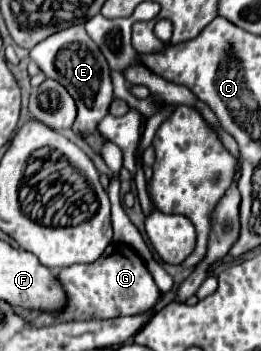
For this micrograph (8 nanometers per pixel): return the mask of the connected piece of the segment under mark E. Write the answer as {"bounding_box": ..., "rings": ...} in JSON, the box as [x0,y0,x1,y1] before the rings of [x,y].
{"bounding_box":[31,27,113,137],"rings":[[[67,27],[59,33],[53,33],[45,41],[41,41],[33,51],[31,59],[39,65],[39,69],[49,77],[59,81],[77,101],[77,119],[73,123],[73,131],[79,137],[87,137],[97,133],[97,123],[109,113],[109,105],[113,97],[111,85],[111,69],[101,53],[101,49],[91,41],[83,27]]]}

